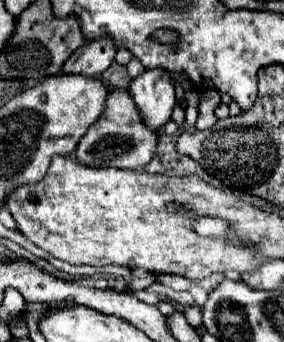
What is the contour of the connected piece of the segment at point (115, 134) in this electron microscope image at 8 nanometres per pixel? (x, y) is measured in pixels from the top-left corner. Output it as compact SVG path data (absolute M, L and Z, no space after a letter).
M117 89L109 93L103 117L99 117L99 121L95 121L79 141L75 157L89 167L115 167L115 169L141 171L155 155L157 143L159 135L145 125L129 91Z

